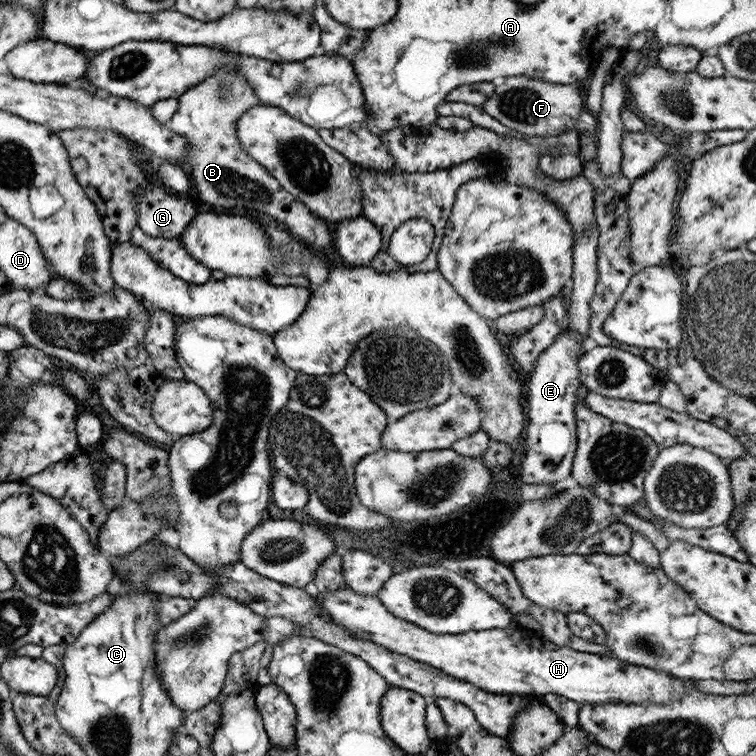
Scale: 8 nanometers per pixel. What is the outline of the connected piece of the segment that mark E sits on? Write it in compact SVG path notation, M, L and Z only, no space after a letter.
M561 331L554 341L535 360L529 378L527 402L527 428L525 428L525 455L519 472L523 485L557 483L570 476L576 447L575 403L579 370L577 360L584 348L582 338L571 331Z

